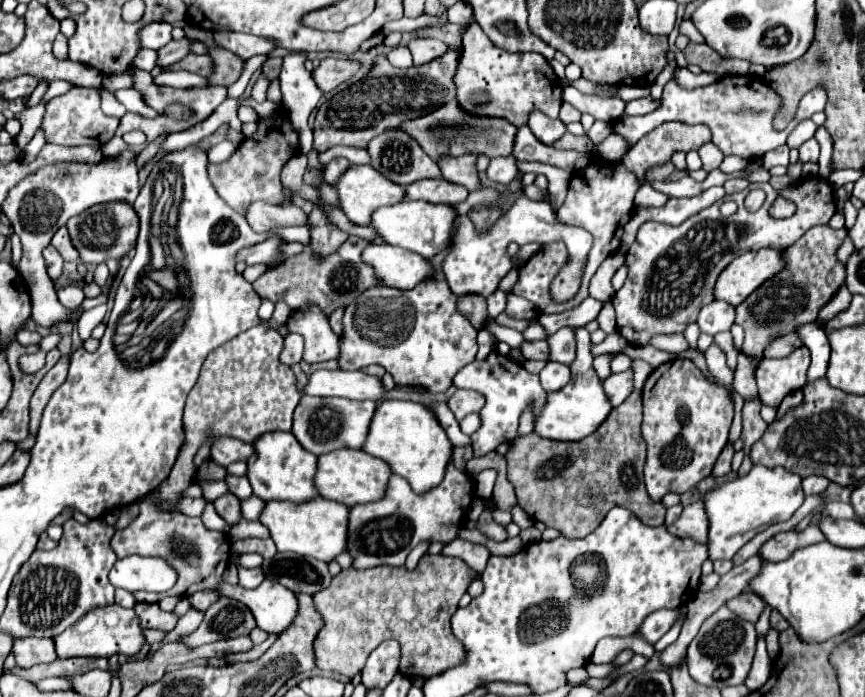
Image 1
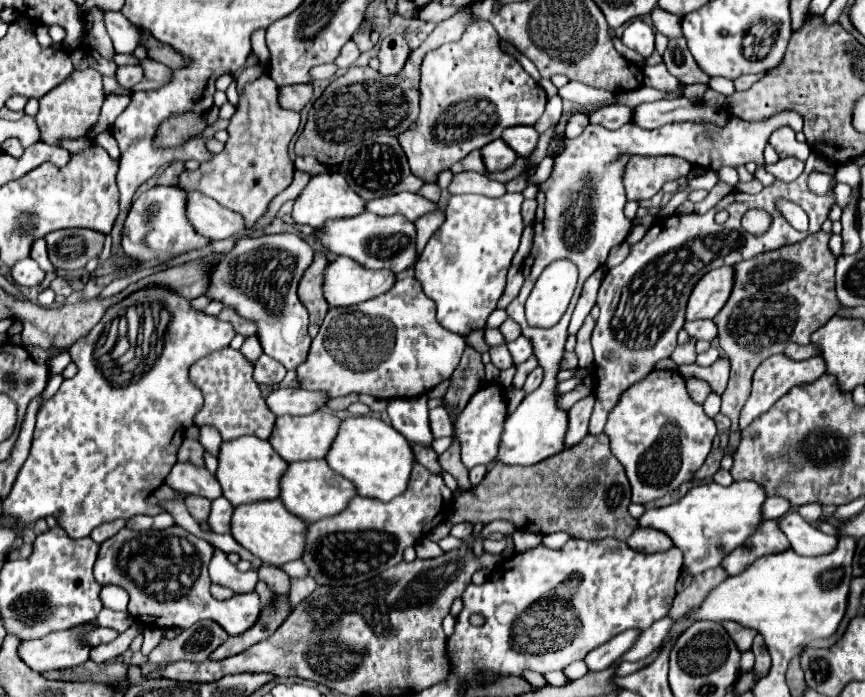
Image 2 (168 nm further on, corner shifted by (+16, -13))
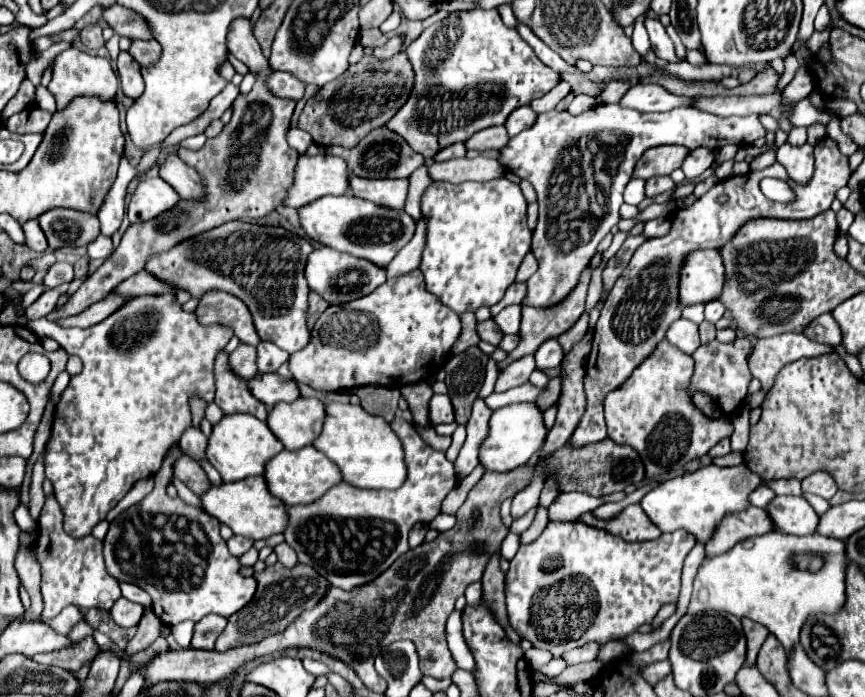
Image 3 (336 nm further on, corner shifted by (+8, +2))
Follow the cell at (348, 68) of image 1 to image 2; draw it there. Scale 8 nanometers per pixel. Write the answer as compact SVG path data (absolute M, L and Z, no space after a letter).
M308 84L278 88L278 104L286 110L300 112L310 98L312 98L312 86L308 86Z

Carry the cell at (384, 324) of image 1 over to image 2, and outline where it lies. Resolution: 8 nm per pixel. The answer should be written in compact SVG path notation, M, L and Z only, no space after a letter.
M416 278L396 280L396 284L382 296L356 304L352 308L330 308L316 338L312 340L308 358L298 366L296 376L300 388L326 392L328 398L356 394L370 394L380 400L392 398L412 398L430 392L442 380L446 380L466 348L462 336L448 332L436 324L436 306L428 296L424 296L420 282Z

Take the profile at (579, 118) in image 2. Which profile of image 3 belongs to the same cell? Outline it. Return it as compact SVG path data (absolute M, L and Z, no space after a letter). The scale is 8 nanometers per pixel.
M576 95L574 101L570 103L568 111L570 111L572 115L580 115L580 113L592 109L592 107L596 107L596 97L590 97L590 95Z

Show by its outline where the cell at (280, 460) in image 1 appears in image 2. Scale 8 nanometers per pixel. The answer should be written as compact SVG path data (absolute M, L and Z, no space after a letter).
M240 436L234 440L222 442L216 458L218 458L216 480L222 486L222 496L232 506L278 498L280 476L288 468L288 464L274 452L268 440L260 440L256 436Z

